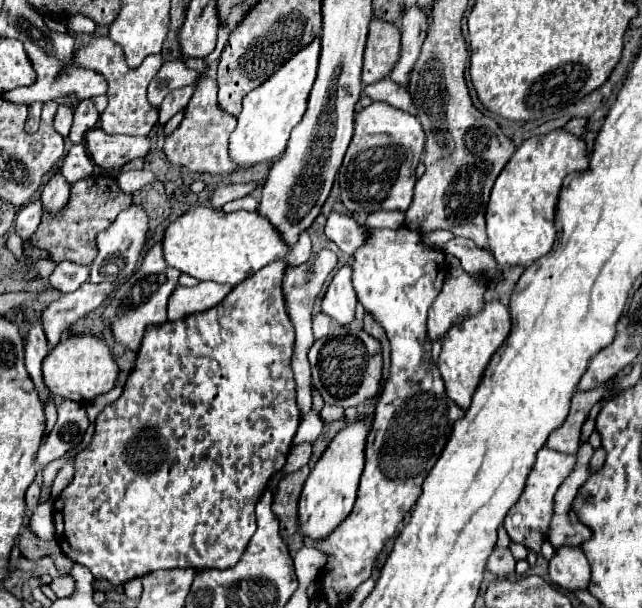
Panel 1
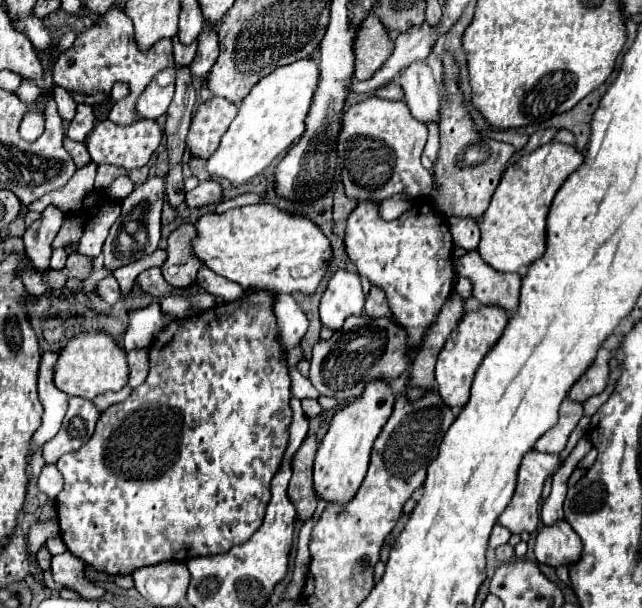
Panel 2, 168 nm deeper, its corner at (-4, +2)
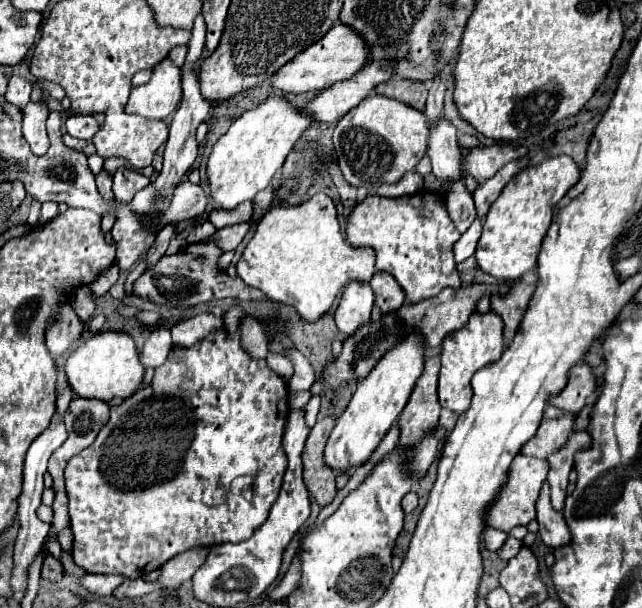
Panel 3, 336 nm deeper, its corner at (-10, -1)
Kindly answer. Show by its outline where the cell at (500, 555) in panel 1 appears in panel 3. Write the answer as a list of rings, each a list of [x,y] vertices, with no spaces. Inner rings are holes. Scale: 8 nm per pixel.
[[[509,536],[509,538],[507,538],[507,542],[505,542],[505,544],[501,546],[501,550],[499,550],[499,556],[501,556],[503,560],[511,560],[513,556],[517,556],[519,548],[521,548],[521,542],[519,542],[519,540],[515,540],[513,536]]]

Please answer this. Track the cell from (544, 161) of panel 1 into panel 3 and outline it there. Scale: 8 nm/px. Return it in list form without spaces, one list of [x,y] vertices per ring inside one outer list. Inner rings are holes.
[[[569,156],[547,158],[537,166],[521,170],[491,204],[483,222],[483,234],[477,244],[477,266],[497,280],[517,280],[537,264],[541,240],[549,230],[553,206],[577,184],[581,176],[579,166]]]

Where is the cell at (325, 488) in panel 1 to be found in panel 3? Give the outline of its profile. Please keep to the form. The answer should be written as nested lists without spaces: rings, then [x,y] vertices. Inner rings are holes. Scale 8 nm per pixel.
[[[415,334],[407,336],[403,342],[393,346],[383,356],[383,360],[379,360],[379,364],[369,372],[369,376],[365,380],[361,380],[357,384],[357,390],[355,390],[349,406],[337,420],[333,432],[327,440],[327,446],[325,446],[325,462],[331,470],[351,470],[351,468],[363,466],[371,458],[371,454],[379,446],[381,438],[387,434],[391,424],[397,420],[397,416],[405,408],[407,398],[409,398],[417,378],[423,372],[425,348],[419,342],[421,342],[419,336],[415,336]]]

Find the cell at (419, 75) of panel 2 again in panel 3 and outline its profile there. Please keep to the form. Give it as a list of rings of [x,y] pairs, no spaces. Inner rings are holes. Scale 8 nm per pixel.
[[[441,116],[439,124],[431,130],[429,136],[429,148],[427,156],[433,164],[433,174],[445,182],[445,180],[459,180],[461,178],[461,148],[457,144],[457,130],[455,126]]]

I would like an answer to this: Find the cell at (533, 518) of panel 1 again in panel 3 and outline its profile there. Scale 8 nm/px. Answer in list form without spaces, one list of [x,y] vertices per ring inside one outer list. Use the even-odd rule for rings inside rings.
[[[519,454],[515,458],[515,462],[511,464],[509,478],[507,478],[497,502],[491,506],[491,510],[487,514],[487,524],[497,528],[497,530],[511,532],[517,526],[527,526],[531,520],[535,520],[535,504],[537,504],[539,492],[543,488],[543,482],[547,480],[547,474],[549,474],[549,462],[547,460],[527,458],[527,456]]]

